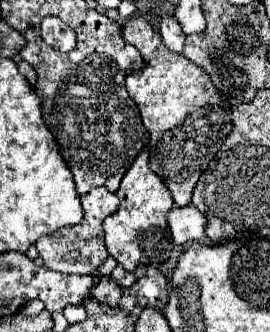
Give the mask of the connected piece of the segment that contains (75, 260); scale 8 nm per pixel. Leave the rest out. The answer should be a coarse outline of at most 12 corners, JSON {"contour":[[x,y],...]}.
{"contour":[[98,186],[82,196],[76,226],[36,242],[44,264],[96,274],[108,258],[102,222],[120,208]]}

